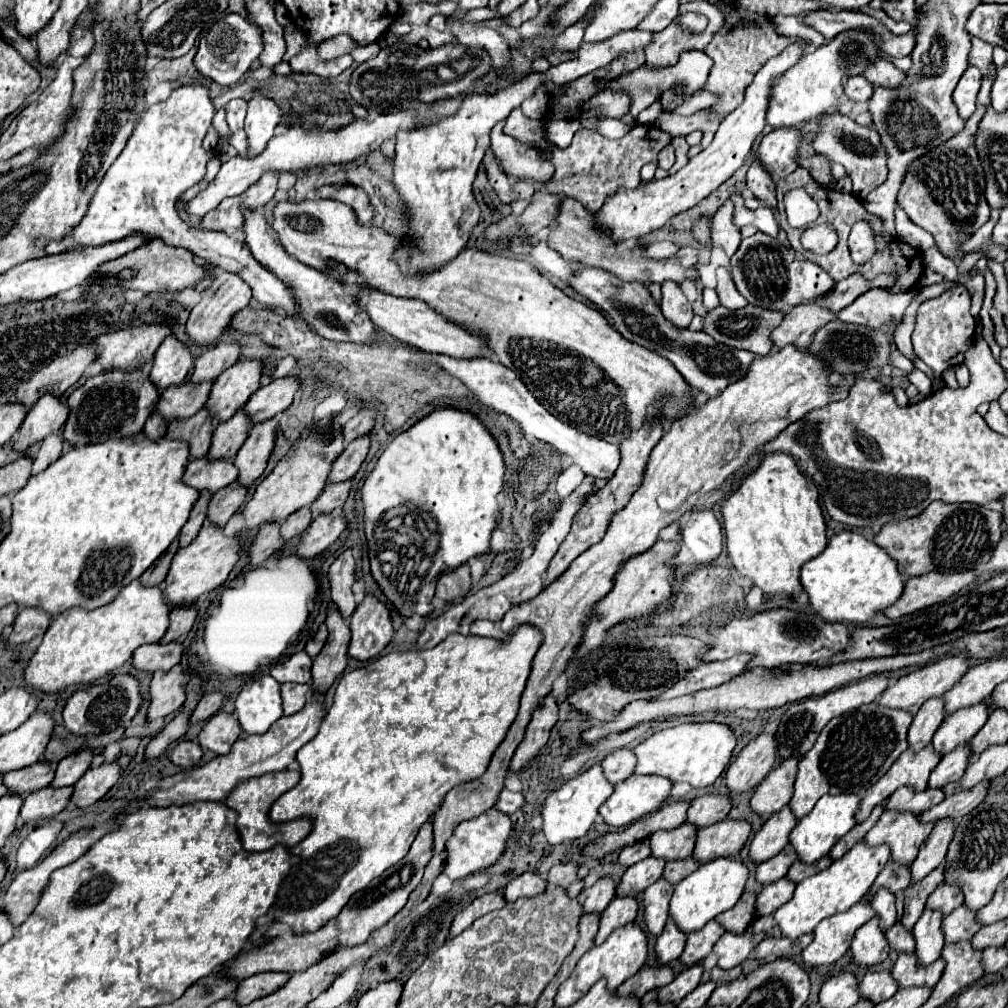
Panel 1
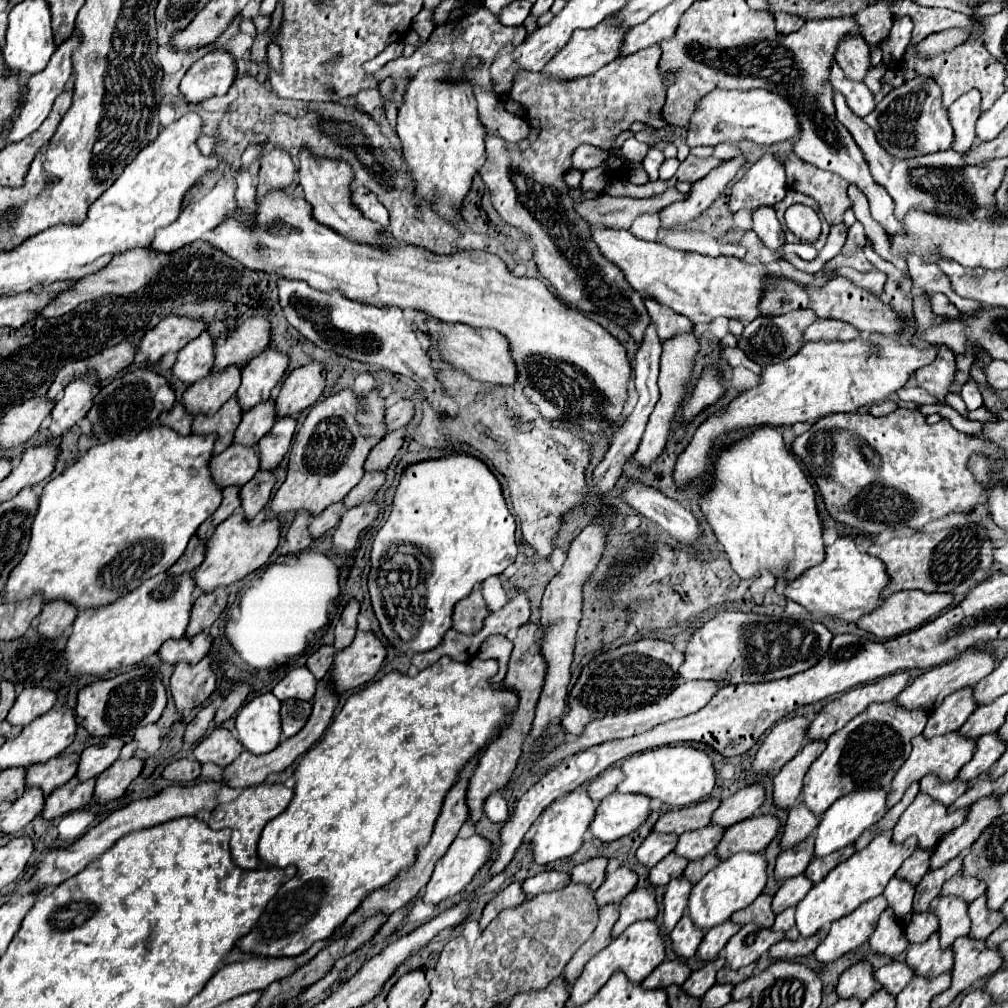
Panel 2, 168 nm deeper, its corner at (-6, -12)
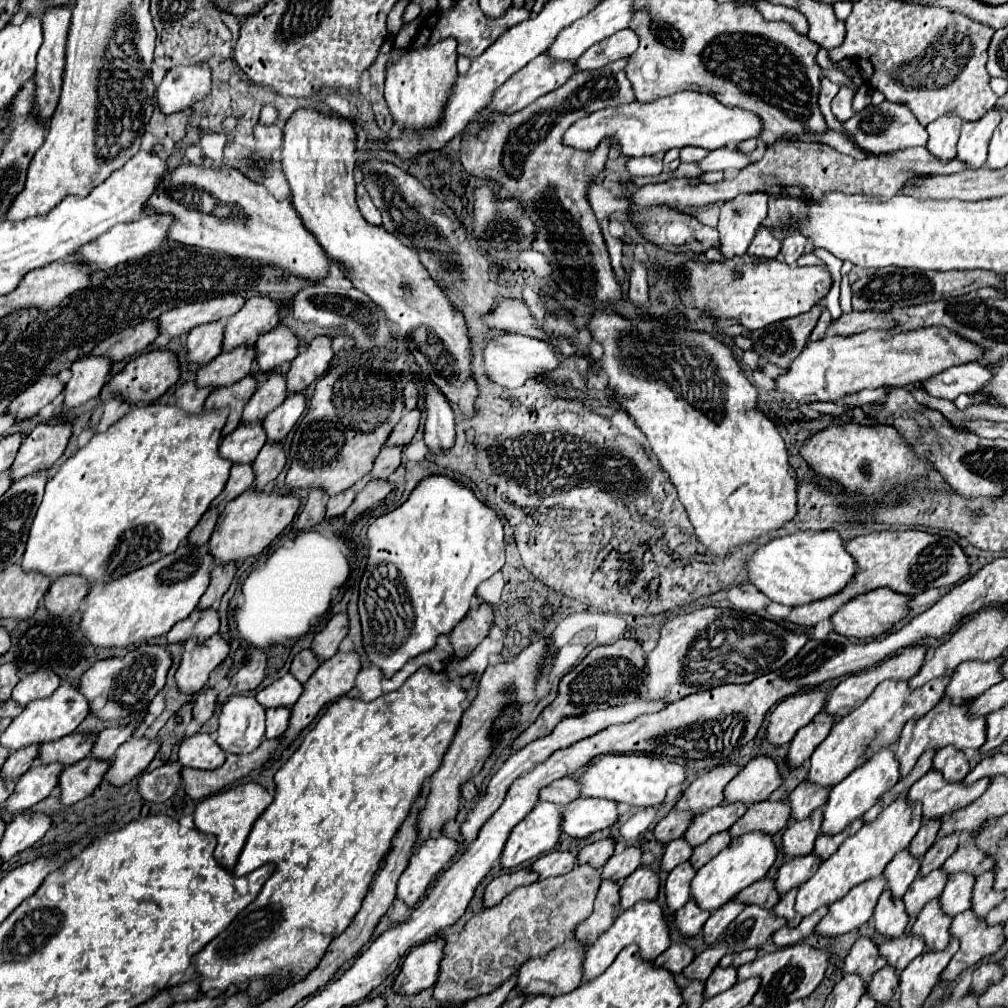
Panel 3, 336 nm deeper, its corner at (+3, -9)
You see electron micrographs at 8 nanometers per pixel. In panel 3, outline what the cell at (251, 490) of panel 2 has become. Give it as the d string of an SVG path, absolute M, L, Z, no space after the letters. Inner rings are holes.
M267 442L253 462L253 470L257 474L255 488L263 490L271 480L275 480L279 476L279 472L283 470L285 462L287 462L287 456L285 456L285 450L281 448L281 444Z

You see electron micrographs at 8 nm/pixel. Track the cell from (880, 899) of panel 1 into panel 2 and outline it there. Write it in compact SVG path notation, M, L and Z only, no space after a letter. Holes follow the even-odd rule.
M892 879L884 891L884 897L888 901L888 907L894 911L894 915L900 919L902 915L906 915L908 911L912 911L912 895L914 895L914 887L906 881L900 879Z

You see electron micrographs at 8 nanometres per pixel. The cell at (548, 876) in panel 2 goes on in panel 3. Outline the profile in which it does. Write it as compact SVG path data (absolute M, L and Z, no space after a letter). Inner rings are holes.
M553 850L549 854L543 854L537 862L533 862L531 870L535 870L541 878L559 876L559 874L567 874L575 866L575 860L577 860L577 856L571 852Z

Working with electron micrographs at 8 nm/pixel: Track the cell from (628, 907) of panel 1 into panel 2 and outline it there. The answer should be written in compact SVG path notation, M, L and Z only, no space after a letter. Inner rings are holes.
M634 889L620 903L620 917L612 929L612 939L616 939L628 925L644 919L654 919L658 905L652 889Z

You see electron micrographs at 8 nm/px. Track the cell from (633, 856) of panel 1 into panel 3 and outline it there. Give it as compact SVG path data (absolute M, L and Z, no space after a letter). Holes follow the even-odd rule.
M671 810L653 830L655 838L661 842L661 844L667 844L679 836L683 836L683 832L689 828L693 816L691 812L685 812L685 810Z

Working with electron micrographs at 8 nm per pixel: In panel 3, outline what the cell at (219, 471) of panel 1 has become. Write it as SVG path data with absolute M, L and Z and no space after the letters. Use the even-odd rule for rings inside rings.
M241 422L229 436L223 438L219 454L235 464L251 464L265 442L267 434L261 422Z

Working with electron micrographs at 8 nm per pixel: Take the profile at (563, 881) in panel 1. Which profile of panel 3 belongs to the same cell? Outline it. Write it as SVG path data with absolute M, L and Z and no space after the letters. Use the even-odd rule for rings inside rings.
M605 838L605 840L599 840L599 842L593 842L589 846L585 846L581 852L579 852L579 864L595 864L595 868L601 868L609 856L613 854L615 850L615 840L613 838Z

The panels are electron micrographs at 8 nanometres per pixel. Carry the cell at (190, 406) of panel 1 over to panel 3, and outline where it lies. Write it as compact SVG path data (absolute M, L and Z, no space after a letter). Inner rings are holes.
M241 344L231 352L221 352L215 360L205 364L197 372L199 384L213 384L213 386L227 386L245 378L255 364L255 346Z

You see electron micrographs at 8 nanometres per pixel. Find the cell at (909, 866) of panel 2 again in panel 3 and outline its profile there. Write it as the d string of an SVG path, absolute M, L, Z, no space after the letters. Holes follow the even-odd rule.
M941 818L929 820L929 822L925 822L925 824L921 826L921 830L915 834L915 838L913 838L911 844L909 844L909 850L913 852L913 856L921 856L921 854L925 854L925 852L931 848L931 844L933 844L935 838L937 838L939 828L941 828Z

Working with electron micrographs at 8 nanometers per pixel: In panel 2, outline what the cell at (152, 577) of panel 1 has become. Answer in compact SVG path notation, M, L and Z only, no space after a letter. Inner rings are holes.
M196 535L190 539L184 554L170 569L168 575L182 575L192 569L196 569L204 559L204 541L200 541Z

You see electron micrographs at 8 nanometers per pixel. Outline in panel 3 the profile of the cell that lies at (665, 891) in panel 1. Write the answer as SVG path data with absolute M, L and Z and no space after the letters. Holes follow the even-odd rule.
M683 862L671 870L671 874L665 882L667 906L671 912L675 912L679 906L683 906L691 898L689 886L691 886L691 880L695 874L697 874L697 870L691 866L691 862Z

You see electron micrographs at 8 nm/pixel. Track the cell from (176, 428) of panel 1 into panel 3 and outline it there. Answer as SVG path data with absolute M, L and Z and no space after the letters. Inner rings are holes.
M245 376L243 380L223 386L223 388L215 388L211 392L211 396L207 398L205 410L213 410L213 408L229 408L229 418L227 424L223 428L223 436L227 436L231 430L235 430L241 422L241 412L245 408L245 404L251 400L251 396L257 390L257 382L253 376Z

